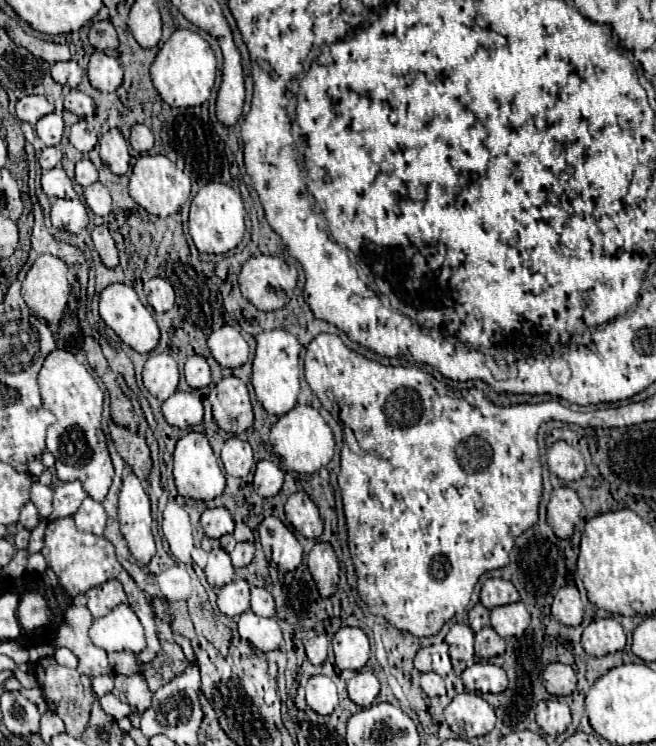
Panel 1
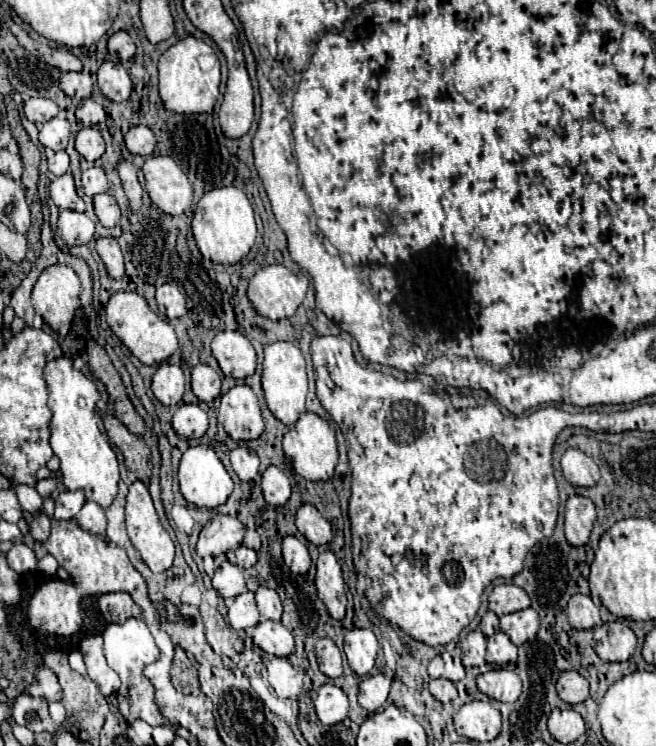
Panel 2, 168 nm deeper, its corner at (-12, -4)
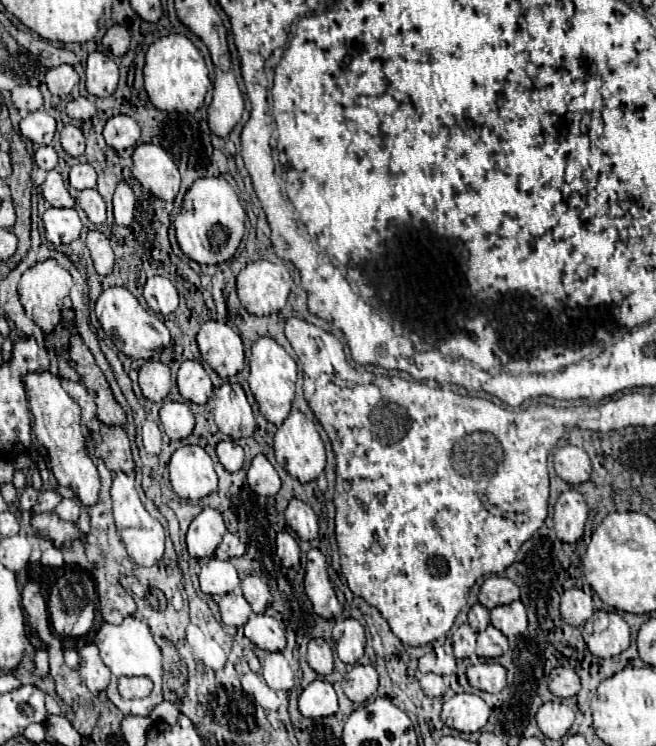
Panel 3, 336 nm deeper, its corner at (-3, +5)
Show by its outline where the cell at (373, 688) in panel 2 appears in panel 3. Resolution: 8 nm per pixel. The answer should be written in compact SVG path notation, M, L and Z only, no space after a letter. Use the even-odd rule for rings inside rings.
M353 665L353 669L345 675L345 683L343 683L343 689L345 689L345 695L355 703L355 705L361 705L365 703L371 695L377 693L377 685L379 685L379 679L377 679L377 671L373 665Z

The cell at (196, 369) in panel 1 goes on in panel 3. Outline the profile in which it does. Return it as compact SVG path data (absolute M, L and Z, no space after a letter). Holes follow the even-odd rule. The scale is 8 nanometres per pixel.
M183 361L177 373L177 387L183 399L193 403L207 403L213 393L211 379L199 361Z

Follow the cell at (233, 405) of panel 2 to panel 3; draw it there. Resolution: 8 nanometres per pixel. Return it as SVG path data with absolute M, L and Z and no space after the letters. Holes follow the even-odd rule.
M223 383L211 401L213 417L221 433L231 439L251 437L255 431L255 417L245 391L239 383Z

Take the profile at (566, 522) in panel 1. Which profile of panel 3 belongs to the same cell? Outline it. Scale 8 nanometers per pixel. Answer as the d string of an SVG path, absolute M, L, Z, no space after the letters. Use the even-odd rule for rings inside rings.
M569 489L561 493L561 497L555 503L555 513L553 513L557 537L565 543L575 543L583 535L587 513L589 513L587 503L579 491Z

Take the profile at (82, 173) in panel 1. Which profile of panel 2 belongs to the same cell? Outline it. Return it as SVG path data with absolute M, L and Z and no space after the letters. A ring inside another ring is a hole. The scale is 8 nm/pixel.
M88 168L84 174L82 174L82 190L86 196L96 196L100 192L106 192L108 190L108 180L106 180L106 174L102 168Z

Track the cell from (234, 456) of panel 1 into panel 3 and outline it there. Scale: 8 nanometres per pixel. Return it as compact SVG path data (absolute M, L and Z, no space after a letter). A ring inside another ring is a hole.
M221 441L217 445L217 457L227 471L239 471L243 467L243 447L235 441Z

